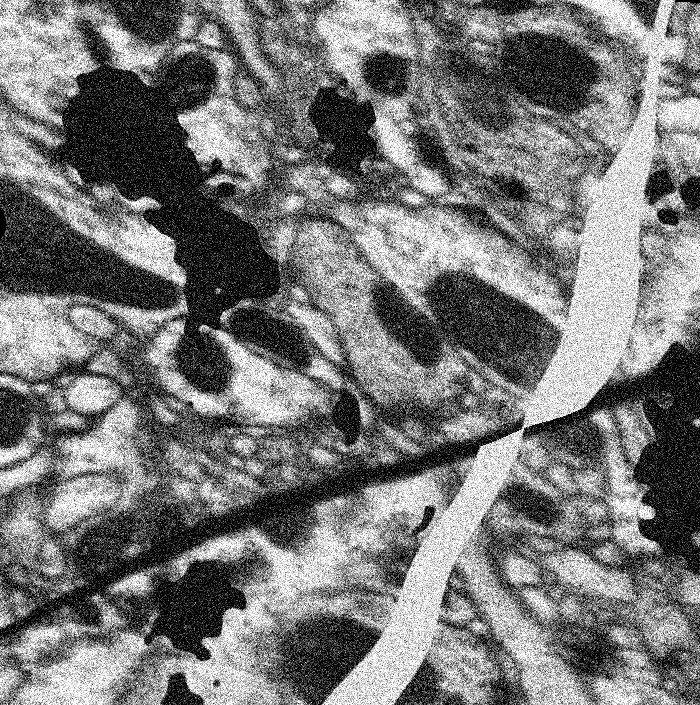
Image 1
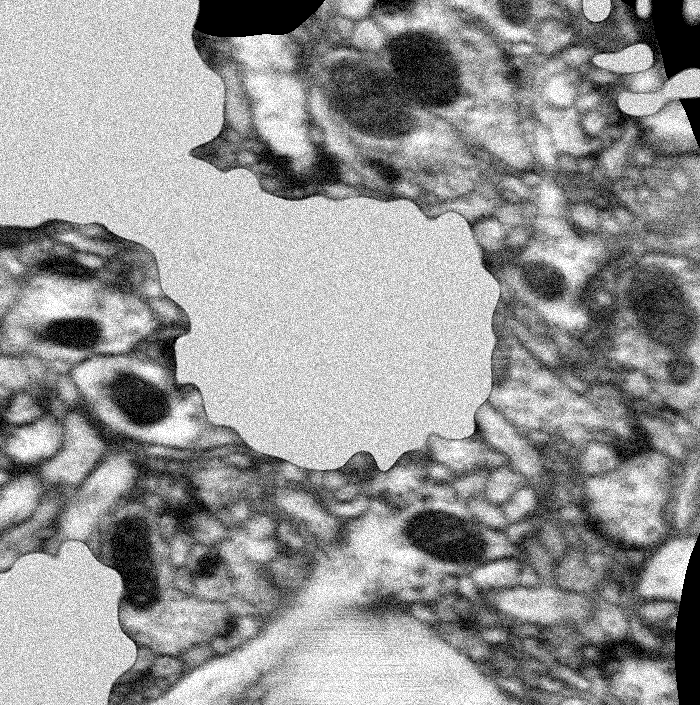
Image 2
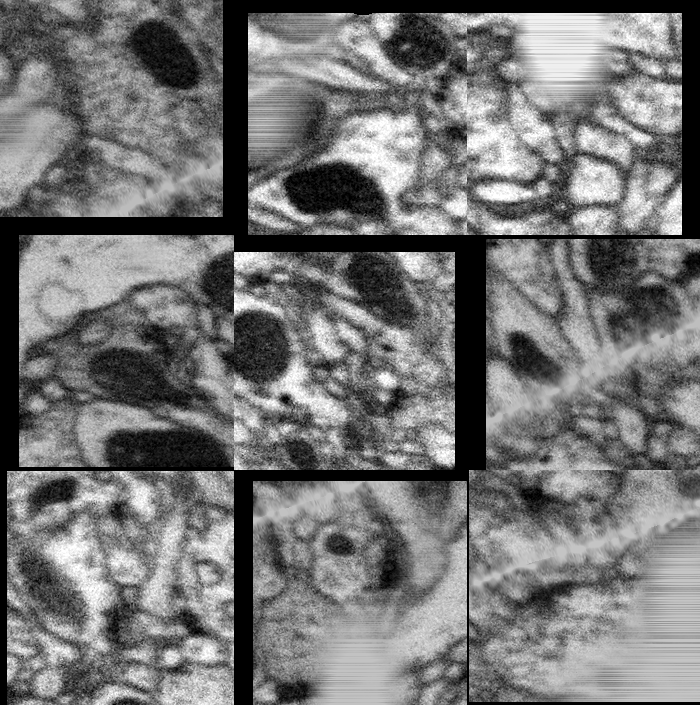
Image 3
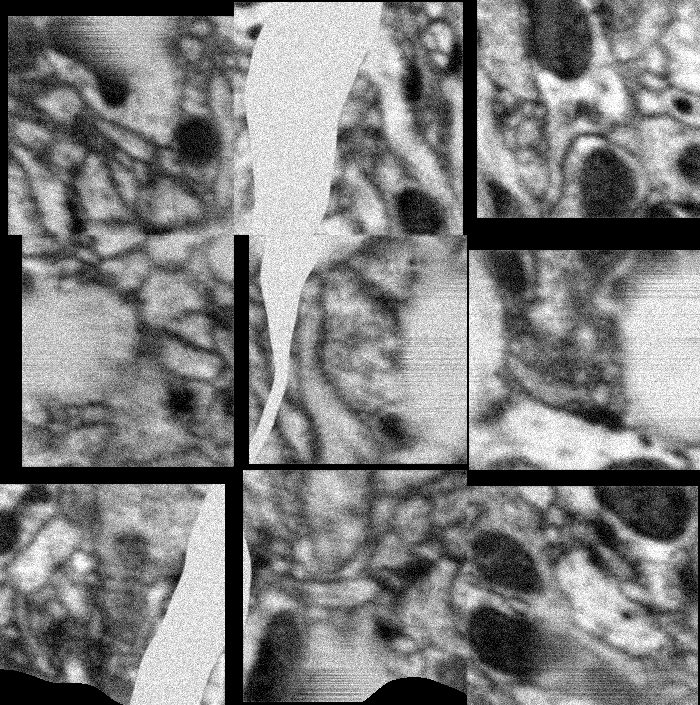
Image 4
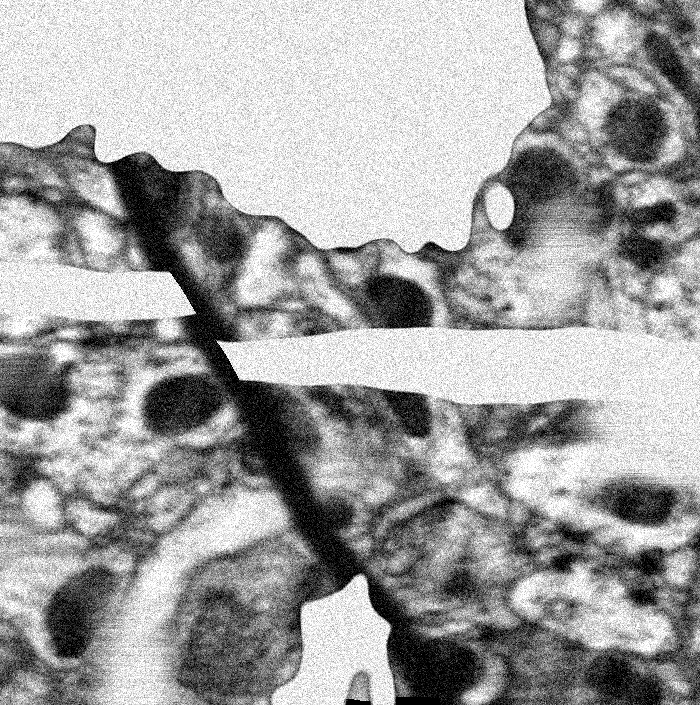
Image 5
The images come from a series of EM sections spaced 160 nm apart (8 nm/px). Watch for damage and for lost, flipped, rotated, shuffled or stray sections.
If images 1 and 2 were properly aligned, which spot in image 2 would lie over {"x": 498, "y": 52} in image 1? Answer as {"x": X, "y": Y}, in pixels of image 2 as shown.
{"x": 388, "y": 60}

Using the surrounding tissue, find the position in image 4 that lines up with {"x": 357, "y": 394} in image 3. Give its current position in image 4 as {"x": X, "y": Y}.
{"x": 424, "y": 49}

